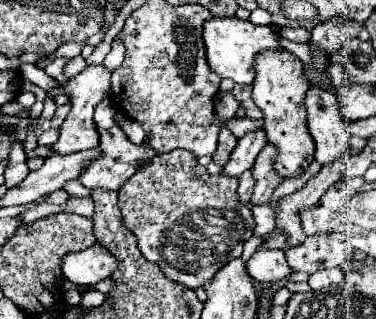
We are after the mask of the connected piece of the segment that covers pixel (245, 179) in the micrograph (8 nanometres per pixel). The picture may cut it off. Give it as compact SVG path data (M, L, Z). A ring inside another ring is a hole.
M243 173L239 177L239 187L237 187L237 195L243 205L251 203L251 191L253 191L253 177L251 177L251 173Z

